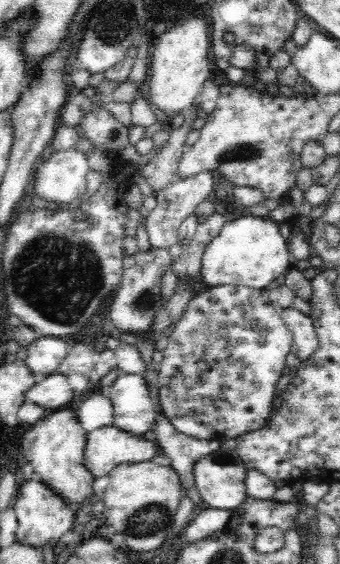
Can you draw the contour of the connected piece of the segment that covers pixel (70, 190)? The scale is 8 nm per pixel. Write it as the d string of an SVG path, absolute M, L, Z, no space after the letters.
M69 149L52 153L36 170L35 194L60 205L86 197L86 178L91 173L85 153Z

